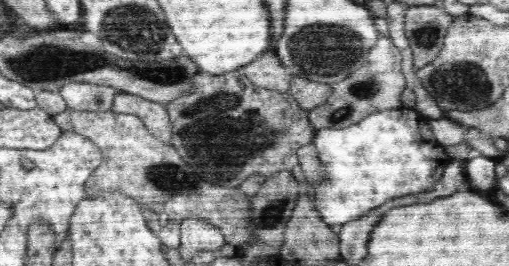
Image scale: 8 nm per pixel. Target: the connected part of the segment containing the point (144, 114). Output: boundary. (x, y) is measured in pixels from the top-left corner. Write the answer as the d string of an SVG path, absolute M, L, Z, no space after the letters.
M120 92L116 94L111 110L114 113L129 113L138 116L157 140L169 143L173 136L171 119L164 103L145 100L139 96Z

